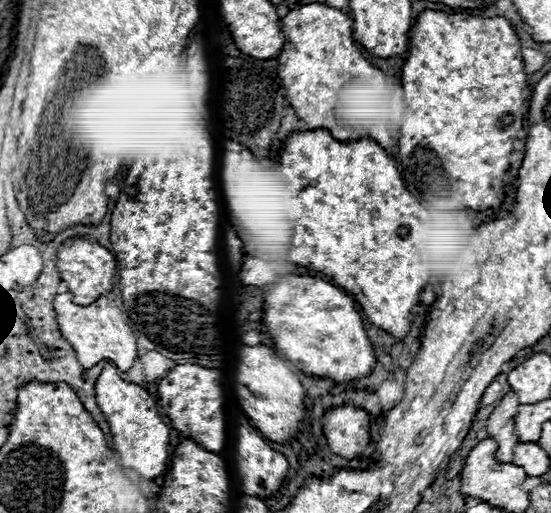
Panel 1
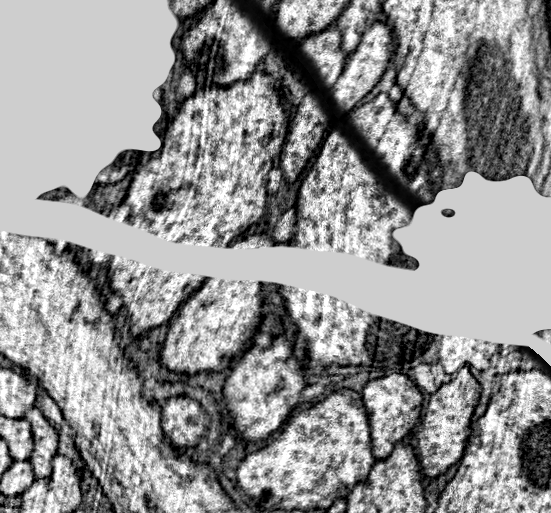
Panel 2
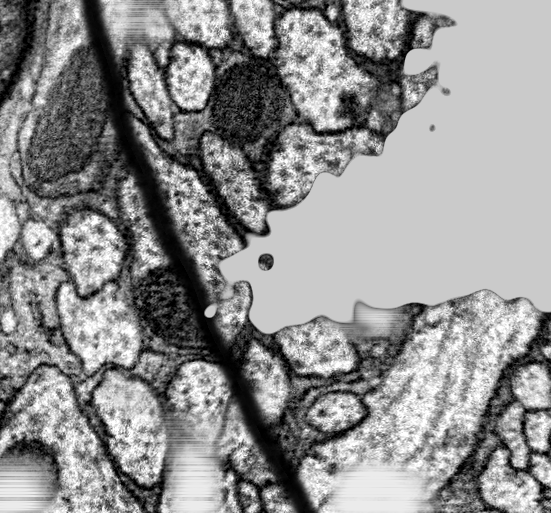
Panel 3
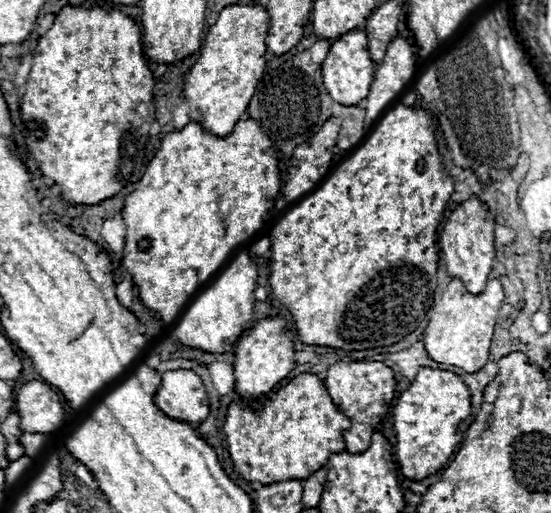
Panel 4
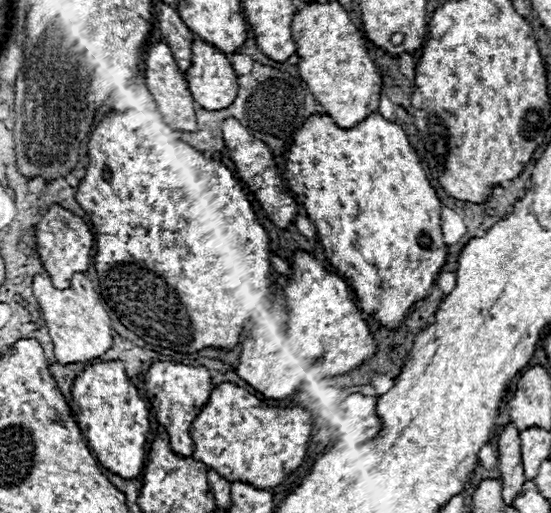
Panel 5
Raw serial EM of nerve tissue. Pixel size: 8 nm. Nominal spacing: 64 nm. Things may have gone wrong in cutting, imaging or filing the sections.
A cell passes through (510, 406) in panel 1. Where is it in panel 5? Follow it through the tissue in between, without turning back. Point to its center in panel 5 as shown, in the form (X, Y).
(510, 464)

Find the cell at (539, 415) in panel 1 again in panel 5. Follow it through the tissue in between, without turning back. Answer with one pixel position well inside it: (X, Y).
(535, 447)

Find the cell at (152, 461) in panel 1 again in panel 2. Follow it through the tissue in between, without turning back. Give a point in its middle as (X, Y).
(441, 439)

